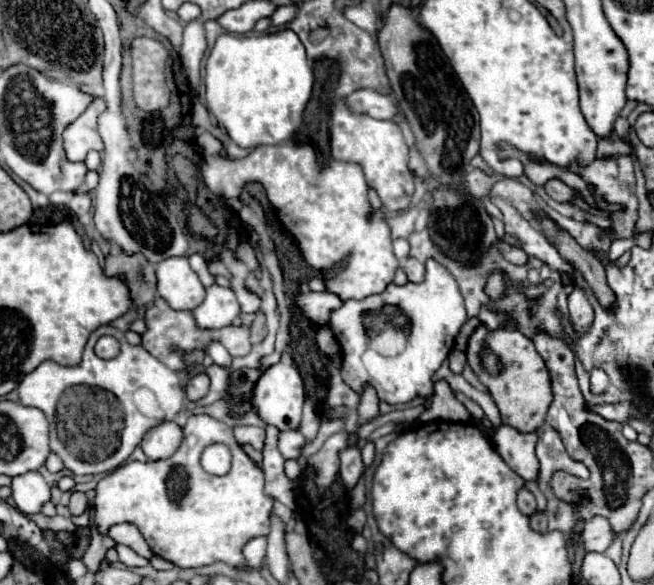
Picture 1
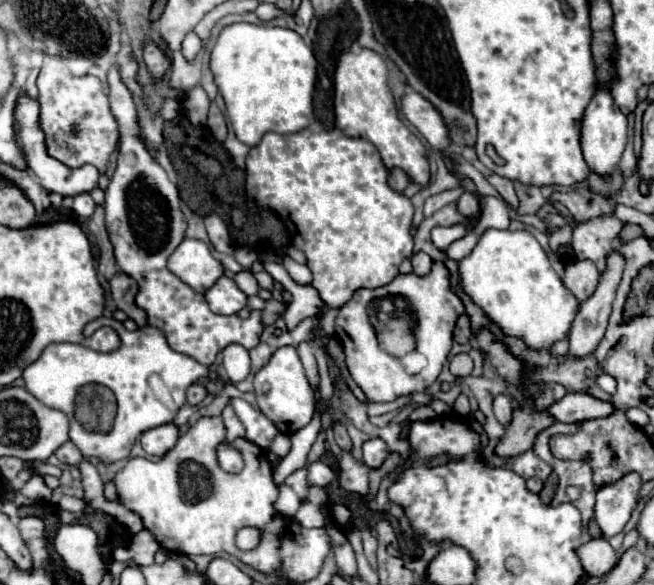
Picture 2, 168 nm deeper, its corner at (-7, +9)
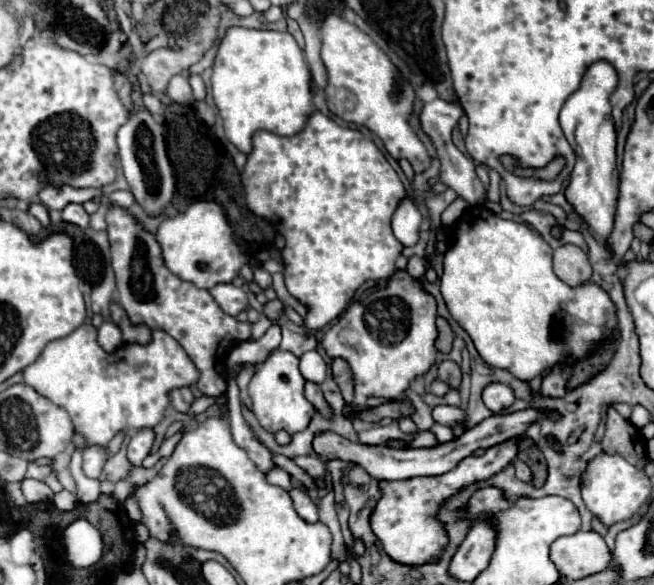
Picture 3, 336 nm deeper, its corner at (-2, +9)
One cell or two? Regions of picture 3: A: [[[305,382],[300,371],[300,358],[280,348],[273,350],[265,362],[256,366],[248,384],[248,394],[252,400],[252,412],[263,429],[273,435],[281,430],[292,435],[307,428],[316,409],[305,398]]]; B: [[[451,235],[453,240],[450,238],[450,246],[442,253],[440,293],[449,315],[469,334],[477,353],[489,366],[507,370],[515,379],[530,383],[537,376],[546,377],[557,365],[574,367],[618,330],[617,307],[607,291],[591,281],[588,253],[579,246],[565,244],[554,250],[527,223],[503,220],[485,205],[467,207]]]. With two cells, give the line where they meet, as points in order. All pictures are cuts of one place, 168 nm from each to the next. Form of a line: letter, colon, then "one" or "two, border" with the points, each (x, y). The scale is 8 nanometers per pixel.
A: one
B: two, border (555, 250), (551, 256), (551, 264), (554, 273), (561, 280), (569, 285), (590, 281)

